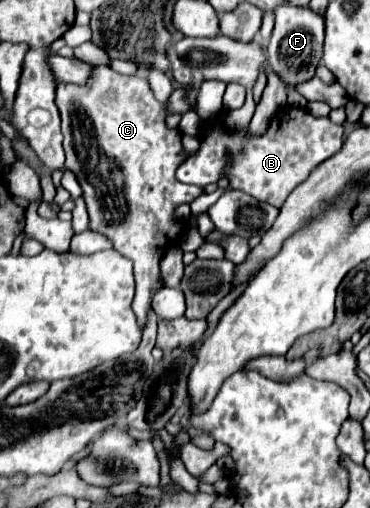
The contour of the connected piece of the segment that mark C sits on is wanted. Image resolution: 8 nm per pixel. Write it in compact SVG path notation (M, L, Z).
M95 65L89 83L57 83L57 107L61 113L61 129L65 135L65 169L73 171L77 181L81 183L83 199L89 213L89 229L105 235L113 243L115 251L133 261L137 289L133 311L137 315L139 327L145 329L153 293L163 287L161 259L167 247L181 241L181 235L185 231L185 223L177 221L175 209L183 203L191 203L203 193L197 185L181 183L175 177L177 167L185 159L189 159L189 153L183 151L179 129L169 129L165 119L161 119L161 103L153 97L147 77L119 75L107 65Z

